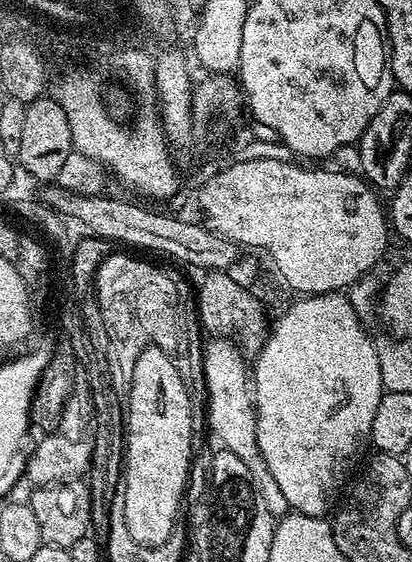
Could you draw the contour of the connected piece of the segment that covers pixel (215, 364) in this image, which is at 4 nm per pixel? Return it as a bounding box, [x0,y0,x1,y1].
[201,338,289,518]

